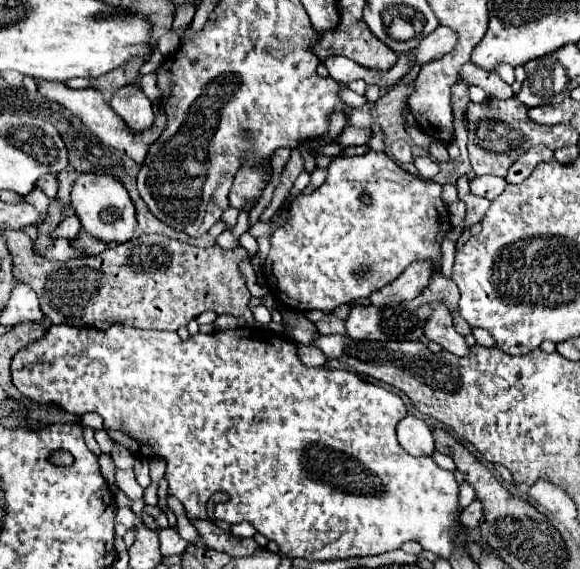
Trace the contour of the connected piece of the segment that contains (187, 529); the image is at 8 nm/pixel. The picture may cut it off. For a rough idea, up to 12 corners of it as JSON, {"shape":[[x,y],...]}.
{"shape":[[167,498],[167,506],[177,516],[179,536],[191,544],[203,546],[197,528],[185,516],[183,506],[175,498]]}

